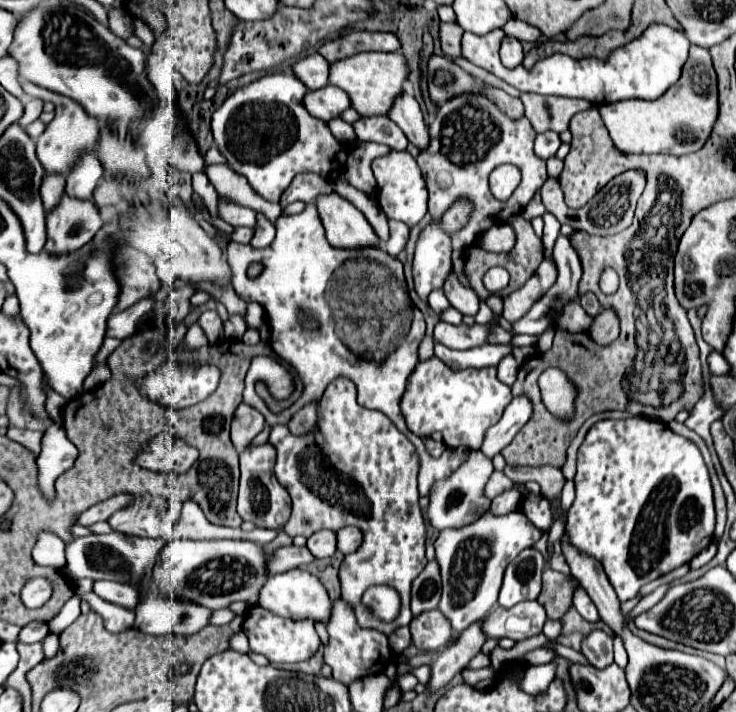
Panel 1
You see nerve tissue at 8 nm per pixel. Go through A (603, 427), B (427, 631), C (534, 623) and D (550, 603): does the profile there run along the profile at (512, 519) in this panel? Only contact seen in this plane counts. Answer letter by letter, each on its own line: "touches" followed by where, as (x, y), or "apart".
A: apart
B: touches (445, 618)
C: touches (489, 612)
D: apart

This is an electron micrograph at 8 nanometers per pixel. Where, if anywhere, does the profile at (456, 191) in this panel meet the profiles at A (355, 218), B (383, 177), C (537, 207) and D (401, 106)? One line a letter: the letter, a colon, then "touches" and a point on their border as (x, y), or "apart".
A: apart
B: touches (425, 184)
C: touches (530, 200)
D: touches (428, 137)

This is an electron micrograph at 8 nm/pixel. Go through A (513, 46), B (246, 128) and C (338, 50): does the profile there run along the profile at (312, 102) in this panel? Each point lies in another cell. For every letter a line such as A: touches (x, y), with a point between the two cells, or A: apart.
A: apart
B: touches (308, 111)
C: apart

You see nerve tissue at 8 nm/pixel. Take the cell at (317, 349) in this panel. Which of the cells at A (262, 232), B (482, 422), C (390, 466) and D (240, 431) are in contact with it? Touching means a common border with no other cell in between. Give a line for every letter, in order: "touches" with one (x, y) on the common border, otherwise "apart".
A: touches (269, 244)
B: touches (400, 407)
C: touches (386, 416)
D: touches (256, 410)

